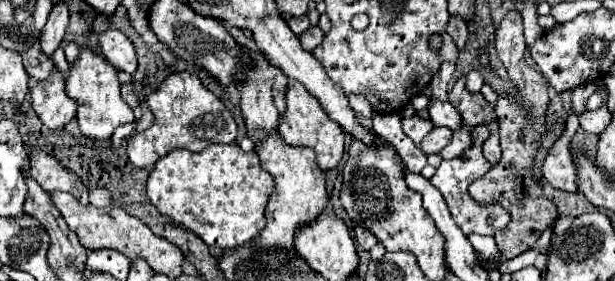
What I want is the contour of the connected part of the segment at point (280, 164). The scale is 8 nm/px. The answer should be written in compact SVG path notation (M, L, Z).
M269 134L265 142L257 142L255 154L259 156L263 170L267 170L275 178L275 190L269 196L269 204L265 210L267 226L261 232L259 244L291 250L293 236L299 224L315 220L327 206L325 172L317 166L313 150L305 150L305 146L289 146L279 134Z

